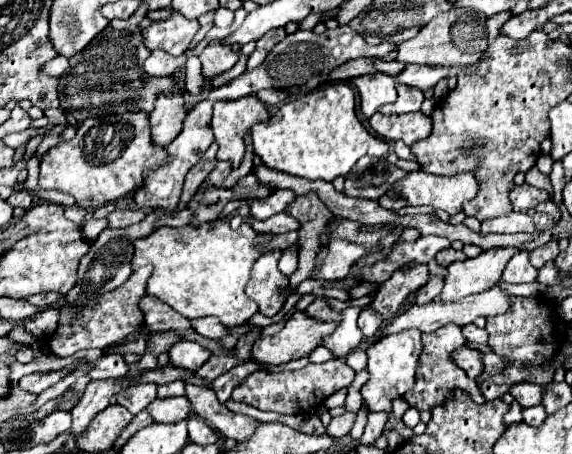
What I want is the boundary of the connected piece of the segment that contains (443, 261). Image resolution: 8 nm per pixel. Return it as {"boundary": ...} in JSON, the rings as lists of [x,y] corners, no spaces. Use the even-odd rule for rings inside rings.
{"boundary":[[[444,249],[444,251],[440,251],[440,253],[436,255],[436,261],[438,261],[440,265],[444,265],[444,267],[448,267],[448,265],[454,263],[454,261],[464,261],[464,259],[466,259],[464,251],[454,251],[454,249]]]}

